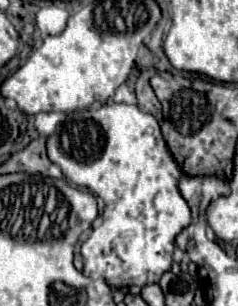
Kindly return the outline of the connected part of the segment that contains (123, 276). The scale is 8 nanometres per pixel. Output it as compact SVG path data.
M106 103L96 109L78 109L66 115L64 123L48 137L48 157L56 163L64 177L74 185L86 185L94 195L104 199L104 223L96 227L90 237L82 243L84 275L92 279L106 279L110 287L126 285L148 285L160 281L172 265L172 251L176 237L190 225L190 209L180 195L180 167L172 153L168 153L156 117L138 109L138 105Z

